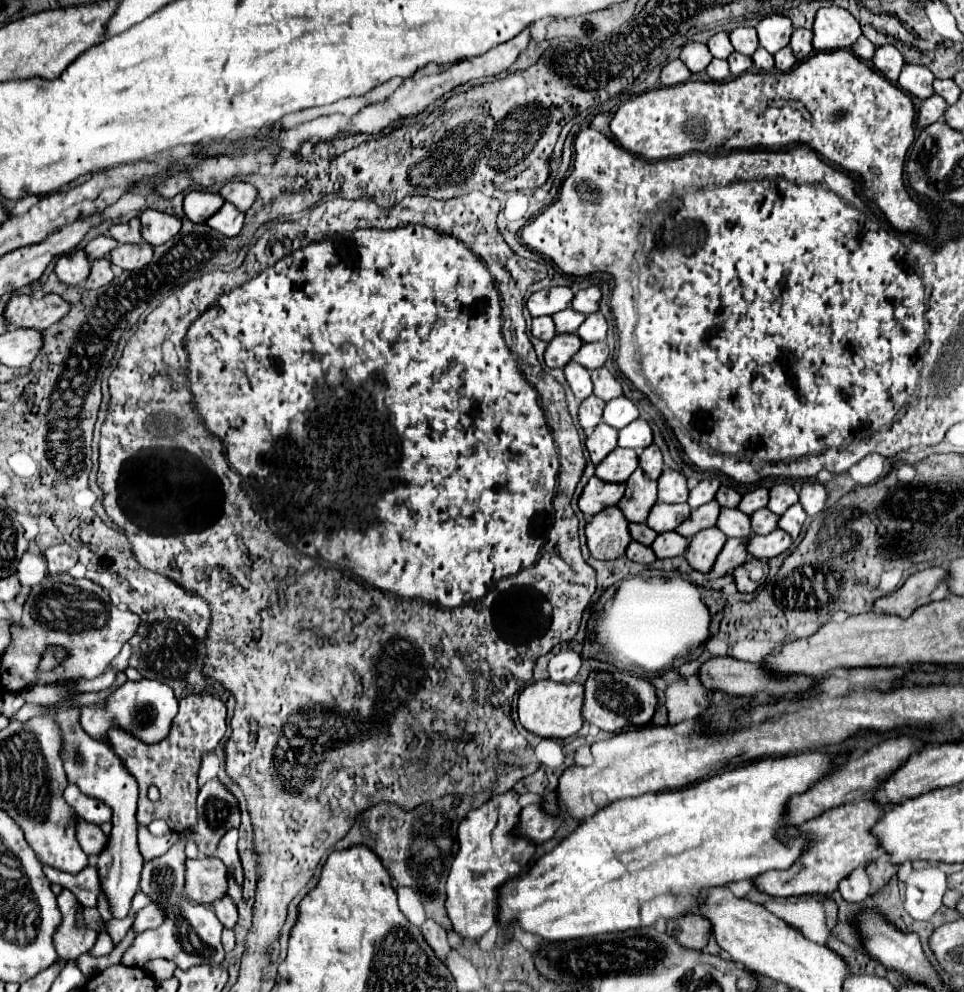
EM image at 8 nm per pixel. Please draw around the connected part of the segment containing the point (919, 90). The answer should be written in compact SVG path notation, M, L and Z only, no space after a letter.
M905 64L901 74L899 74L899 88L919 100L925 100L933 94L933 80L935 76L931 74L929 68L925 66L915 66L915 64Z

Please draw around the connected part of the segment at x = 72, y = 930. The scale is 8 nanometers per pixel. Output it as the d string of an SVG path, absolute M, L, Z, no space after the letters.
M69 890L57 896L57 906L61 912L61 924L53 934L53 944L59 960L75 960L77 956L89 952L97 940L97 932L91 928L77 926L77 900Z

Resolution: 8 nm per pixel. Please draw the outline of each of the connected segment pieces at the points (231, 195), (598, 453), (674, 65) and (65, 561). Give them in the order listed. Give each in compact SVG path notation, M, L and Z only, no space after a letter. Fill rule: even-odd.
M231 180L231 182L227 182L225 186L221 186L219 196L221 196L225 202L233 204L239 212L247 212L247 210L251 208L251 204L255 202L257 192L255 192L255 188L253 188L251 184L247 184L247 182Z
M601 422L585 440L585 448L589 452L589 460L593 464L599 464L611 450L617 448L617 432Z
M673 60L669 62L663 70L661 70L661 76L659 76L659 82L663 86L673 86L673 84L681 84L681 82L687 82L691 78L689 70L685 70L685 64L679 62L679 60Z
M67 544L51 546L43 552L43 556L47 560L49 574L59 574L59 572L65 572L65 570L71 570L77 564L77 552Z

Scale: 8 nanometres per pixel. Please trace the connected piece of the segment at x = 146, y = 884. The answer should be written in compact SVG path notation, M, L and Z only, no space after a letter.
M181 838L177 844L173 844L169 848L169 852L145 862L145 866L143 866L139 890L143 894L147 894L155 904L157 902L161 904L165 920L161 926L147 930L145 934L139 934L133 940L133 944L125 950L125 954L121 958L121 964L125 964L125 966L139 966L141 968L149 960L165 958L165 960L175 962L181 970L189 970L191 966L197 966L197 964L221 964L221 960L225 956L225 950L221 946L223 924L219 922L215 912L209 906L191 904L187 900L187 896L183 894L185 860L187 860L183 854L185 840L187 838Z

